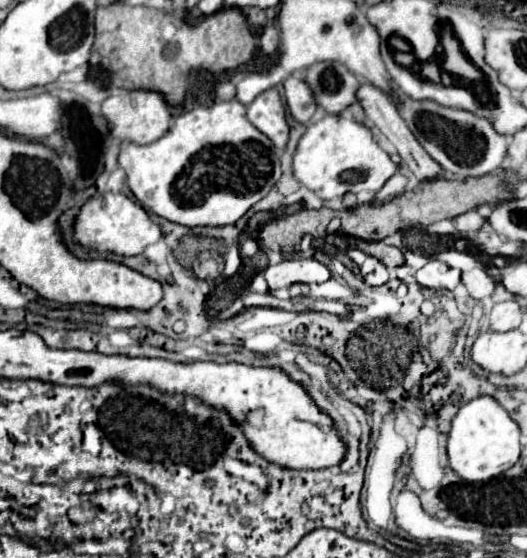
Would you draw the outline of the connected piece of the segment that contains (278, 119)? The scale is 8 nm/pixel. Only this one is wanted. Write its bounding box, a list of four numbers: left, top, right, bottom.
[247,88,289,150]

